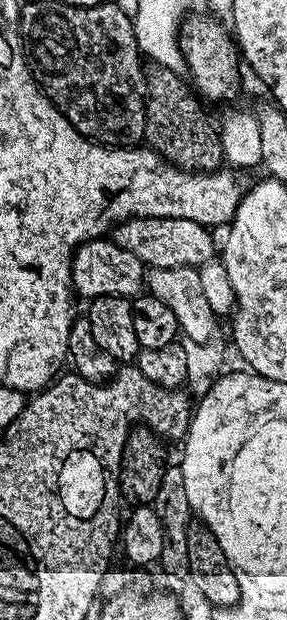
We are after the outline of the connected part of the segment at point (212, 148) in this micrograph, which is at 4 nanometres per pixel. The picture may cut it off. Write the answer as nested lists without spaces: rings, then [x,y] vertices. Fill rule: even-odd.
[[[147,64],[144,72],[146,75],[145,144],[161,155],[164,161],[169,161],[171,165],[177,165],[179,169],[188,173],[212,173],[215,169],[223,168],[224,150],[219,126],[215,122],[214,125],[210,122],[209,115],[202,110],[203,102],[196,96],[195,90],[185,80],[182,82],[178,78],[181,76],[175,70],[163,65]]]

